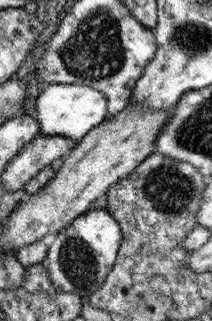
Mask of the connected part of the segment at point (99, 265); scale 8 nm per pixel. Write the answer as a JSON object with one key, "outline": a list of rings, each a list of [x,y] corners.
{"outline":[[[107,208],[89,210],[62,230],[48,250],[45,266],[48,275],[61,292],[81,297],[91,296],[101,289],[112,272],[123,246],[124,233],[120,223]]]}

